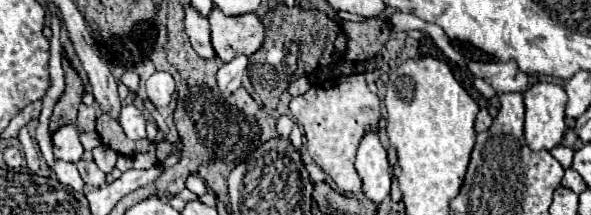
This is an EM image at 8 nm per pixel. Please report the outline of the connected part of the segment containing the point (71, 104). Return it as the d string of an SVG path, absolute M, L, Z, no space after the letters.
M62 52L62 68L64 68L64 74L66 74L66 90L64 90L64 94L60 96L60 100L54 106L54 114L50 118L50 132L60 128L62 124L76 122L78 106L80 106L82 96L84 96L82 78L78 76L76 68L70 64L66 52Z

